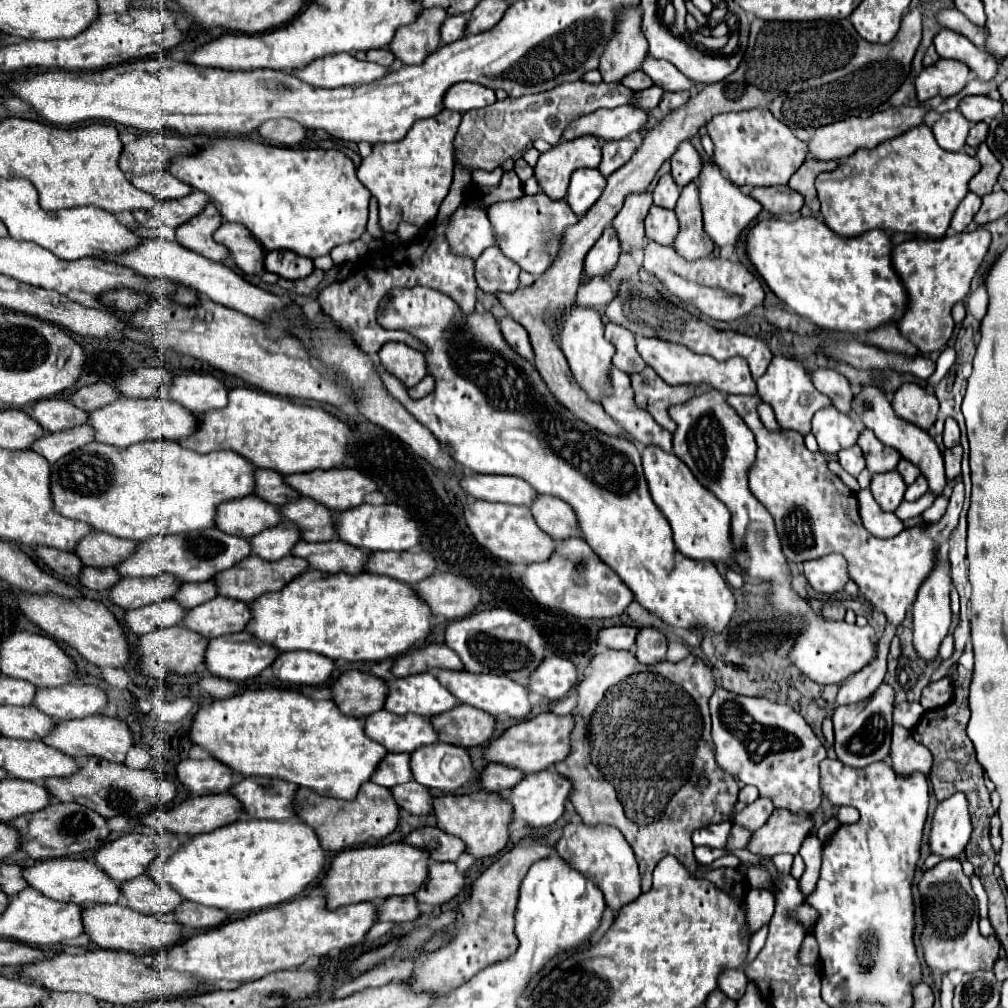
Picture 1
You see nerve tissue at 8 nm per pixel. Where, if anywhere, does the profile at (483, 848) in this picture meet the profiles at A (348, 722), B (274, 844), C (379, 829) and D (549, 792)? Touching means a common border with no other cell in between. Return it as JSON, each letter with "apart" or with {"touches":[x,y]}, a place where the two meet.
{"A":"apart","B":"apart","C":"apart","D":{"touches":[509,803]}}

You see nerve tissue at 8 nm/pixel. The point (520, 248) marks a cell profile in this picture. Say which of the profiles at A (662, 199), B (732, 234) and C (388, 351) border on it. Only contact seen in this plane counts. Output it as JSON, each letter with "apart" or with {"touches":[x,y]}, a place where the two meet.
{"A":"apart","B":"apart","C":"apart"}

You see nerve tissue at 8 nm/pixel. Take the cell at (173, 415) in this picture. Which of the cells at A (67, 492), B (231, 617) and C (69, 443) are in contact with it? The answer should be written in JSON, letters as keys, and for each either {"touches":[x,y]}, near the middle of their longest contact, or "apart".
{"A":{"touches":[134,443]},"B":"apart","C":{"touches":[93,430]}}

